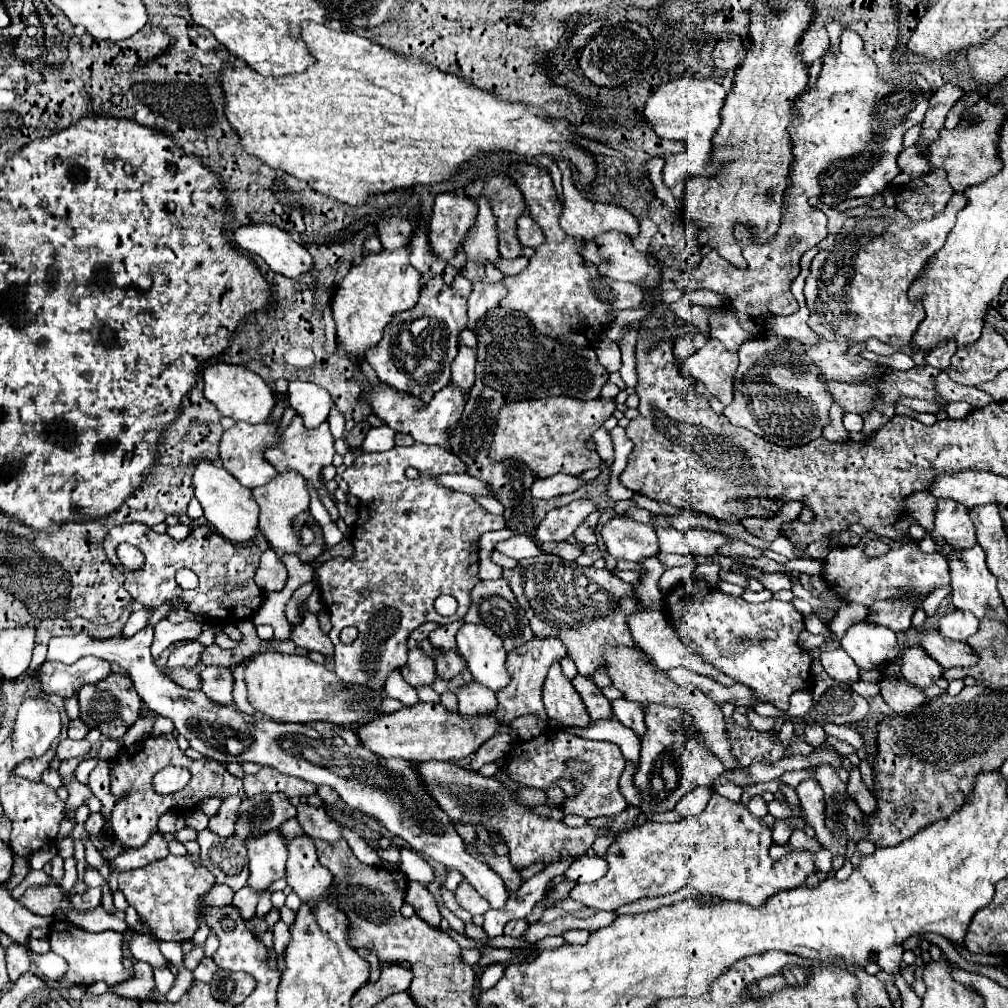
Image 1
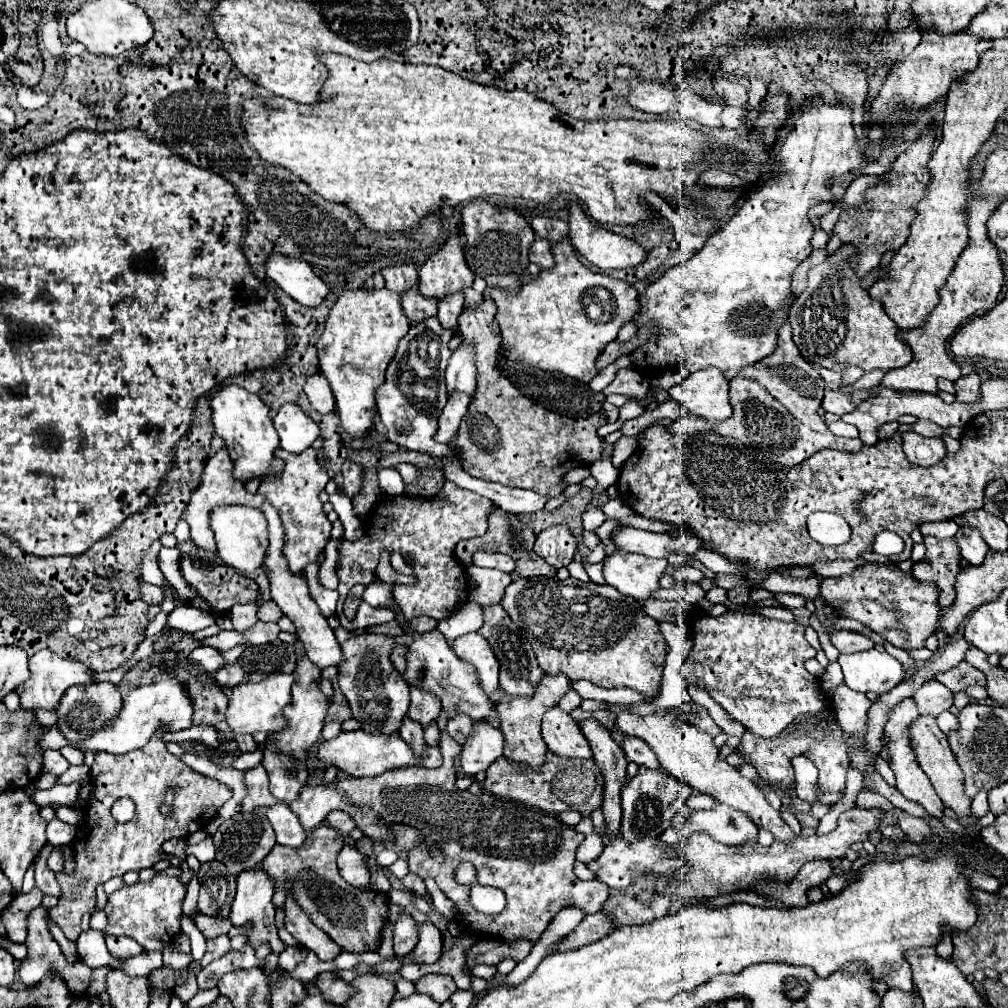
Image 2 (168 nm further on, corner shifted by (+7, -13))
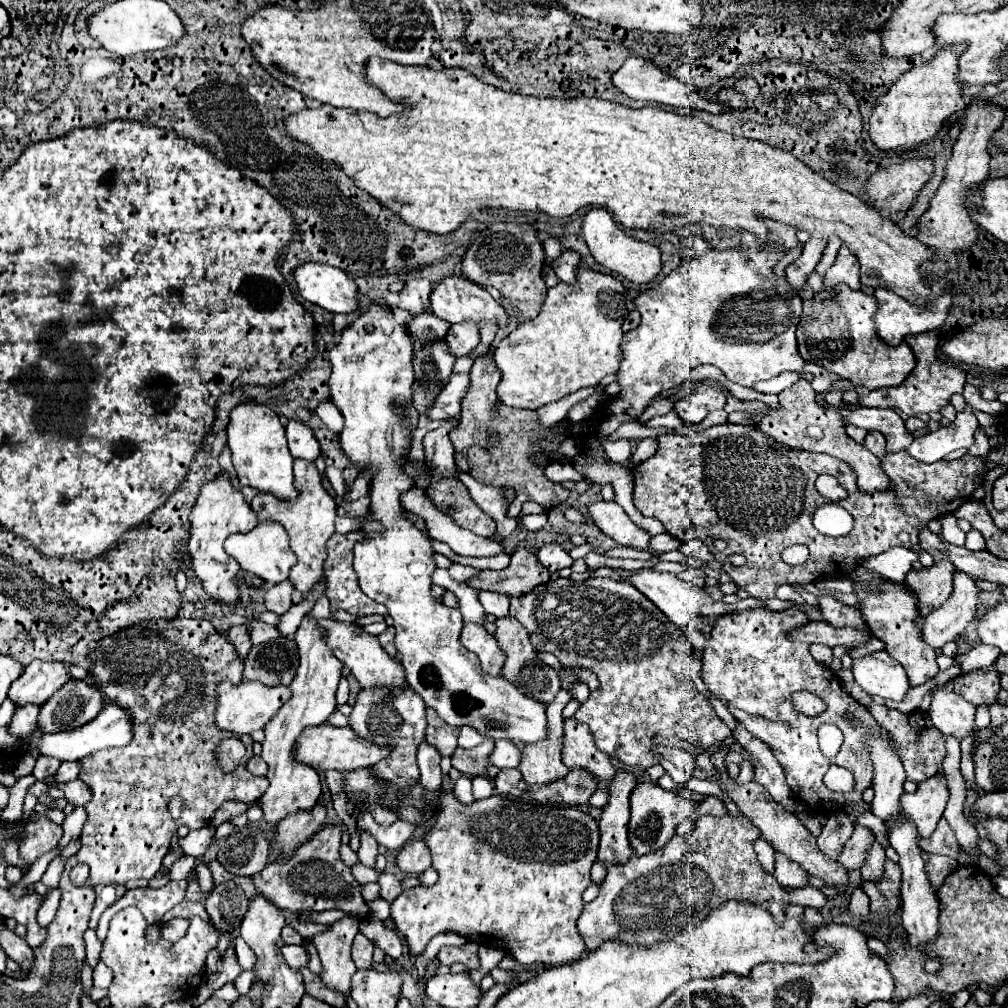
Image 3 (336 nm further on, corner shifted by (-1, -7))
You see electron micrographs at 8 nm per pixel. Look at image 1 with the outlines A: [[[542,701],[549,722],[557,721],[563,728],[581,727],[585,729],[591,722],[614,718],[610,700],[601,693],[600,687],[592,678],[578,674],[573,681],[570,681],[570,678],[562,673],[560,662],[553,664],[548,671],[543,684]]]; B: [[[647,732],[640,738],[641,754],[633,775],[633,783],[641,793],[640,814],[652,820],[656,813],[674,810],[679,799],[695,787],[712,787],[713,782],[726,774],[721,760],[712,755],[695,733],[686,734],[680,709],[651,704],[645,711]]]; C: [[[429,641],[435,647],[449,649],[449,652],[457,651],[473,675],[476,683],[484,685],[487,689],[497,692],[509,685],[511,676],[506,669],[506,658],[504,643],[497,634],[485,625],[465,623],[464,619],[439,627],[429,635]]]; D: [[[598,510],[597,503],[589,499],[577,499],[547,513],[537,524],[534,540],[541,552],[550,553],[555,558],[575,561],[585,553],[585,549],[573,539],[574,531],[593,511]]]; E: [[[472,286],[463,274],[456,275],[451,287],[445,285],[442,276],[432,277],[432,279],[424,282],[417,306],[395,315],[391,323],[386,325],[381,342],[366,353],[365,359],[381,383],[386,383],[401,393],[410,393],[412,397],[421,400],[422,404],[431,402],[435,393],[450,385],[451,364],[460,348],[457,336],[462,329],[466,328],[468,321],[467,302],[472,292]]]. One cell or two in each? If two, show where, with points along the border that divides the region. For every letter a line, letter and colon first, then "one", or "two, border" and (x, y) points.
A: two, border (572, 681), (572, 686), (580, 696), (591, 721)
B: one
C: two, border (464, 622), (455, 634), (455, 644), (458, 651)
D: two, border (570, 540), (554, 541), (538, 542)
E: one

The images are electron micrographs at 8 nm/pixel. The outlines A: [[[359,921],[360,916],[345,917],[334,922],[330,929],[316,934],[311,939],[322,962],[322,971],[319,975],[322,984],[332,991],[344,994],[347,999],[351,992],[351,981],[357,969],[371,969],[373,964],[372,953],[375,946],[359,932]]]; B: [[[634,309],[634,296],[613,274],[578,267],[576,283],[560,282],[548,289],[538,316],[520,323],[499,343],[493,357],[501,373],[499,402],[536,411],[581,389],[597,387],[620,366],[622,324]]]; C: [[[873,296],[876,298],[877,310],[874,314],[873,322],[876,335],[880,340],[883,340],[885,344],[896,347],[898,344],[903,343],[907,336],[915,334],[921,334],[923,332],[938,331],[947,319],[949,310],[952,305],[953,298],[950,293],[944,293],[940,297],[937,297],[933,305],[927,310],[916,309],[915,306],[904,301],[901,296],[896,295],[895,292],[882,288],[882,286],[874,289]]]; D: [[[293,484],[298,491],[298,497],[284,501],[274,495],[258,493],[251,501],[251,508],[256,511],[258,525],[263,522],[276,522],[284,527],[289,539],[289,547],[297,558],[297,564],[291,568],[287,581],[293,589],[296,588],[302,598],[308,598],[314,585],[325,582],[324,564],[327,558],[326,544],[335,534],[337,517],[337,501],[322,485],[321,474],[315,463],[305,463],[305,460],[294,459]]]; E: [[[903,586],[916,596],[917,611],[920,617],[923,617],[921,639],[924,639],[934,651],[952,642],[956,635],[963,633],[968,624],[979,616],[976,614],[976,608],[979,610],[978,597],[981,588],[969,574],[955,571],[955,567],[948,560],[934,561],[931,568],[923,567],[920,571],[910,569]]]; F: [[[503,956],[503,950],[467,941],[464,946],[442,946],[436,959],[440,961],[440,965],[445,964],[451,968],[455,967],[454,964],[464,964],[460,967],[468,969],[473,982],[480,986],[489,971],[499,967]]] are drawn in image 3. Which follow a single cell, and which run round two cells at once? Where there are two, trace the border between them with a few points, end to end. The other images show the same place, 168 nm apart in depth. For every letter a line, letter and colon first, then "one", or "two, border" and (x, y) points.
A: two, border (358, 930), (350, 946), (350, 957), (357, 968)
B: one
C: one
D: one
E: two, border (955, 571), (952, 574), (952, 591), (938, 607), (923, 617)
F: two, border (480, 944), (477, 949), (479, 966), (477, 969), (469, 971)

